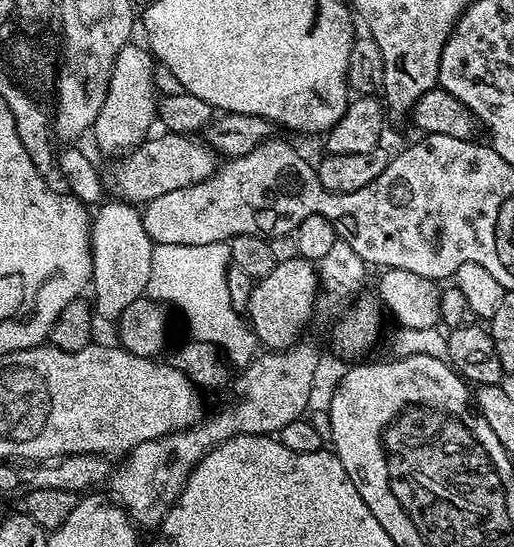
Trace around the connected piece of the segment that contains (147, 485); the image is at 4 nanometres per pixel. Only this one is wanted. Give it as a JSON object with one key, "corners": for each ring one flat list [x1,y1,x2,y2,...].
{"corners":[[309,338,291,348,266,350,254,357,237,373,232,389,238,397,234,404,226,404,219,412,205,417,184,432,170,432,140,446,131,448,122,464,108,477,113,499,122,505,126,515,139,529,154,530,161,525,168,510,180,498,192,470,207,452,233,436,268,436,277,434,288,422,307,415,314,379,318,376,318,348]]}

